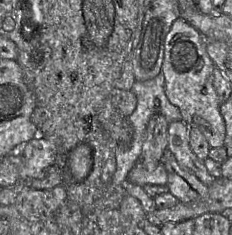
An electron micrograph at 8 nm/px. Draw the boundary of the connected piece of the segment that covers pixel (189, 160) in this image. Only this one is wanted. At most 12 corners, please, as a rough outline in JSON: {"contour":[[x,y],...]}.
{"contour":[[170,123],[167,150],[208,187],[215,178],[190,149],[189,128]]}

